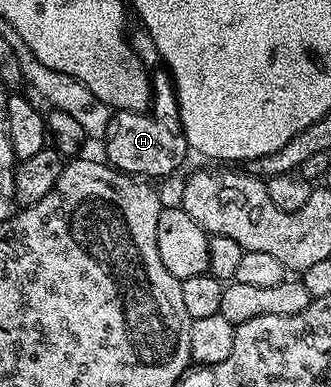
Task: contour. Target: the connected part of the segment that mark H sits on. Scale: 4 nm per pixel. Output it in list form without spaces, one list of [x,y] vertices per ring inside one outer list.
[[[155,90],[152,95],[152,106],[147,111],[119,111],[113,116],[110,128],[106,130],[104,140],[105,158],[111,167],[131,177],[145,177],[155,181],[161,175],[170,175],[188,156],[186,134],[182,128],[182,118],[178,115],[178,100],[173,90]]]

